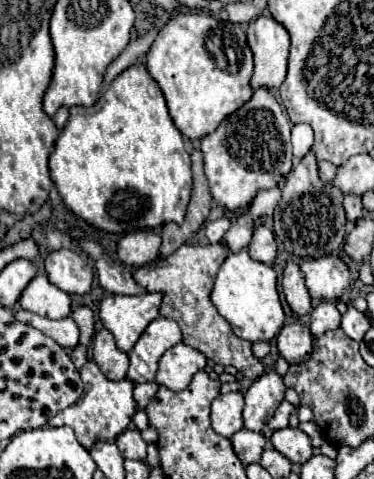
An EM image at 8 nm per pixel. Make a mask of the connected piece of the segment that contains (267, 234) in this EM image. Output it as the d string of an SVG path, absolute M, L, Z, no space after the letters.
M256 225L248 249L250 249L252 259L262 261L262 263L272 263L274 257L276 257L274 233L268 227L264 227L264 225Z

